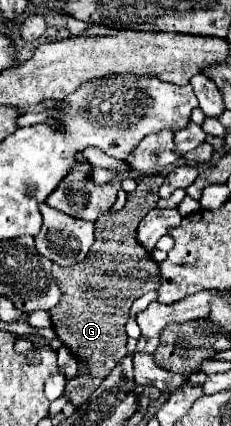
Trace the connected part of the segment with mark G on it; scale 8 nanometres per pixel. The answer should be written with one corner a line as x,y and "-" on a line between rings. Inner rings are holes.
163,176
141,178
137,188
127,194
125,208
119,212
111,212
107,218
101,220
101,224
95,224
95,244
91,246
85,262
71,268
53,266
53,278
63,296
59,300
59,306
49,310
51,324
63,346
67,346
77,360
89,366
87,372
77,374
65,386
63,394
73,406
81,406
99,386
89,384
89,380
103,380
116,363
127,355
125,322
129,320
129,308
133,300
149,290
159,288
157,262
153,262
151,254
137,242
137,226
141,218
157,206
155,194
161,184

